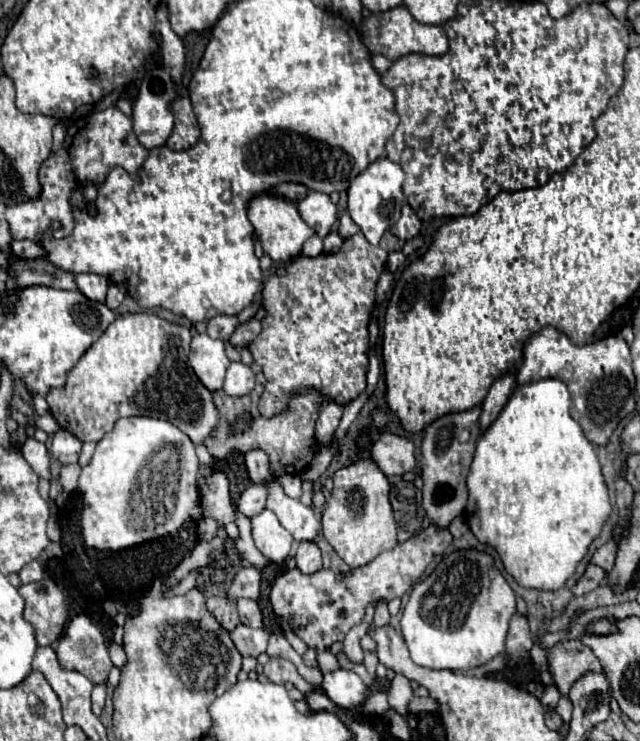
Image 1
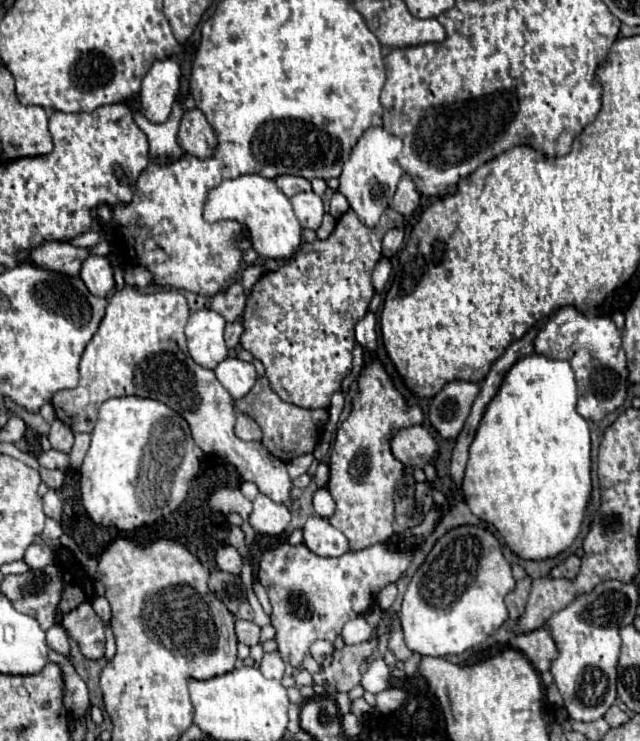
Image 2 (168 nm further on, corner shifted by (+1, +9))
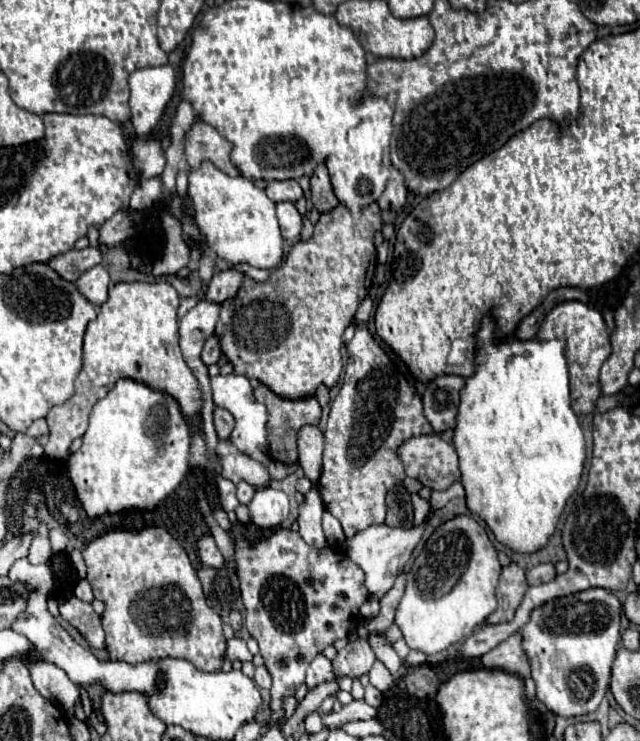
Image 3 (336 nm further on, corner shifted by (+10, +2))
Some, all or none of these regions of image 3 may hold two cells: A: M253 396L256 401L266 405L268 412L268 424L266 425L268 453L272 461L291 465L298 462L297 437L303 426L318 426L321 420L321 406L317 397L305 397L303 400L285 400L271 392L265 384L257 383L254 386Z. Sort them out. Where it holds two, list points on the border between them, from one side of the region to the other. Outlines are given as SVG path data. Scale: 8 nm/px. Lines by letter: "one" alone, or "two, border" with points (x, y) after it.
A: one

